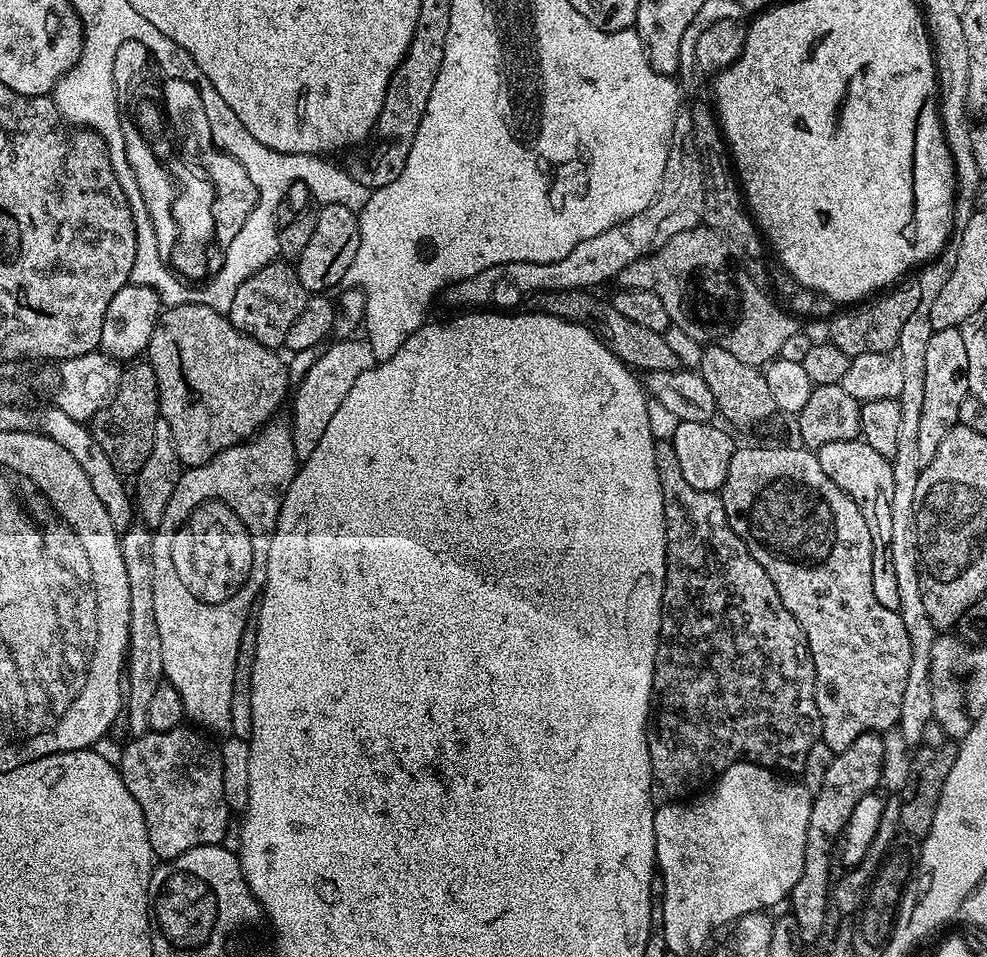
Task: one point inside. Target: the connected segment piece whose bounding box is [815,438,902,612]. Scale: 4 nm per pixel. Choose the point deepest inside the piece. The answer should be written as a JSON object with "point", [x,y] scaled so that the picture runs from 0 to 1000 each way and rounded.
{"point":[876,497]}

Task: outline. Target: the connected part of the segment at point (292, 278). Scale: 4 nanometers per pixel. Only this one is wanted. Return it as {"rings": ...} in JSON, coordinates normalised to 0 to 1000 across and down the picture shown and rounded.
{"rings":[[[277,274],[265,278],[261,286],[253,286],[253,290],[249,290],[249,295],[237,303],[237,316],[233,316],[233,324],[229,329],[245,349],[280,366],[287,361],[294,336],[306,328],[306,320],[310,320],[313,308],[295,275]]]}

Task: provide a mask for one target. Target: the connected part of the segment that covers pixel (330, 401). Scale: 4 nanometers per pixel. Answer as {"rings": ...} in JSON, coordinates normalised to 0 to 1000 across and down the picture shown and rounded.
{"rings":[[[344,353],[339,357],[341,359],[333,358],[321,371],[312,390],[299,402],[298,413],[294,418],[294,423],[296,422],[294,446],[298,458],[298,474],[304,483],[314,479],[314,474],[318,474],[322,462],[326,462],[326,454],[330,454],[330,445],[334,445],[334,437],[338,437],[342,424],[347,424],[347,419],[351,417],[351,412],[355,412],[355,408],[360,405],[363,394],[382,379],[381,369],[372,354]]]}

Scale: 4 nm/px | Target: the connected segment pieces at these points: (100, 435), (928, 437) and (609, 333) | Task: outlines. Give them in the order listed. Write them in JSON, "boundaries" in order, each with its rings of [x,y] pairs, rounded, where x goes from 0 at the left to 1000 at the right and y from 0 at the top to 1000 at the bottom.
{"boundaries":[[[[134,378],[123,388],[116,416],[93,435],[91,446],[99,466],[107,470],[107,479],[111,479],[116,491],[137,495],[144,491],[148,479],[152,479],[152,466],[156,466],[156,441],[161,439],[160,395],[156,395],[153,380]]],[[[972,343],[945,347],[942,358],[938,361],[938,403],[934,403],[934,438],[930,440],[930,483],[932,486],[941,485],[946,474],[950,474],[950,466],[954,466],[958,454],[963,454],[963,449],[967,449],[967,445],[973,441],[971,428],[982,413],[979,357],[975,357]]],[[[591,301],[544,305],[538,310],[537,318],[544,326],[556,326],[559,330],[569,332],[579,339],[588,339],[594,345],[598,345],[598,349],[605,351],[631,380],[635,380],[641,387],[656,391],[690,383],[691,379],[676,361],[674,350],[663,345],[655,345],[655,341],[645,341],[639,332],[634,332],[631,328],[626,328],[626,324],[622,324],[619,312],[612,310],[611,313],[604,308],[608,307]]]]}

